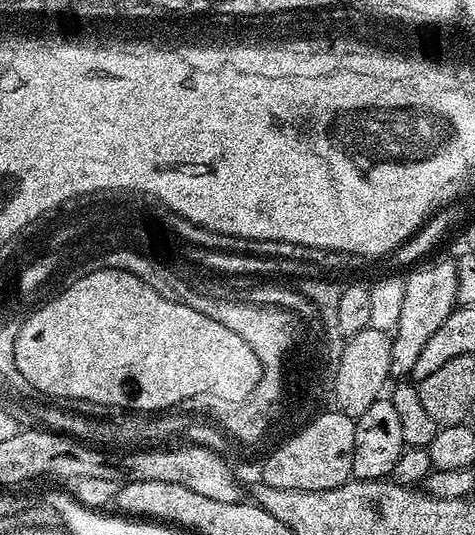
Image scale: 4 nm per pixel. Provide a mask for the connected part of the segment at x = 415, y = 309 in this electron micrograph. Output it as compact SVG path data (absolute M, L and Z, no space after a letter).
M443 259L440 263L428 262L414 268L405 279L405 301L401 301L401 317L391 335L391 372L395 377L410 376L417 355L425 347L425 341L437 331L457 306L457 269L452 260Z

